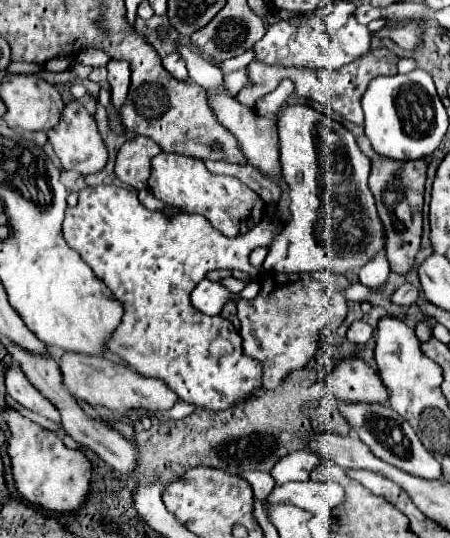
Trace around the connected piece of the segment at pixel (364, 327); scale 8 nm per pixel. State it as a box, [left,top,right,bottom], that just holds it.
[347,319,373,345]

